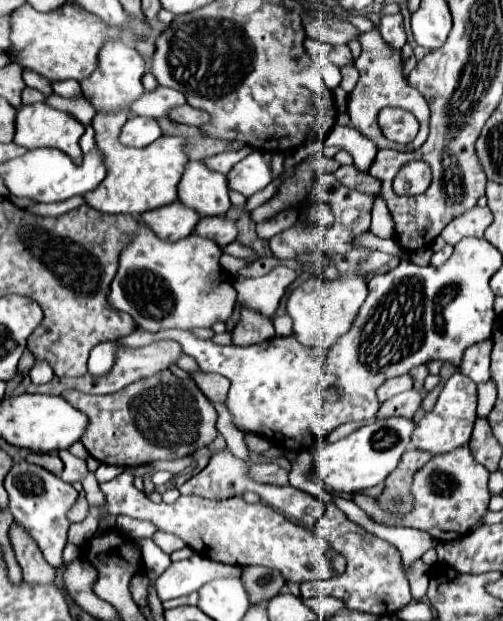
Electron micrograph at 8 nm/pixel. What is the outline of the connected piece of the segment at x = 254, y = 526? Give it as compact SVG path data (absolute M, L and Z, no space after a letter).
M122 473L108 483L100 483L104 493L104 505L90 505L88 517L82 523L100 523L106 515L128 515L152 521L158 531L172 533L186 541L190 549L208 559L222 561L226 565L264 565L276 569L286 581L304 583L310 579L328 579L344 571L346 561L330 545L314 535L310 529L288 521L284 515L264 503L244 503L242 497L226 501L206 501L194 495L180 495L174 503L152 503L132 483L130 473Z

